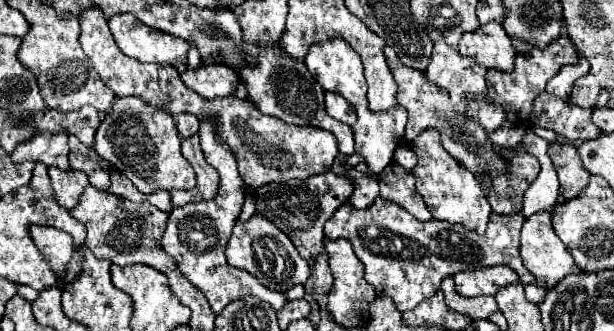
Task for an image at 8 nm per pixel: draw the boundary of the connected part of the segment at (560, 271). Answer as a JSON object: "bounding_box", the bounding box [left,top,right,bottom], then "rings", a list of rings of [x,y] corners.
{"bounding_box":[521,210,579,302],"rings":[[[551,210],[545,212],[537,212],[535,216],[529,216],[521,228],[521,260],[525,264],[525,268],[535,276],[533,284],[525,286],[525,296],[531,302],[539,302],[543,300],[545,292],[551,290],[551,286],[555,286],[559,280],[563,280],[567,274],[579,272],[579,266],[573,262],[573,256],[567,252],[565,244],[559,240],[559,236],[553,230],[551,224]]]}

